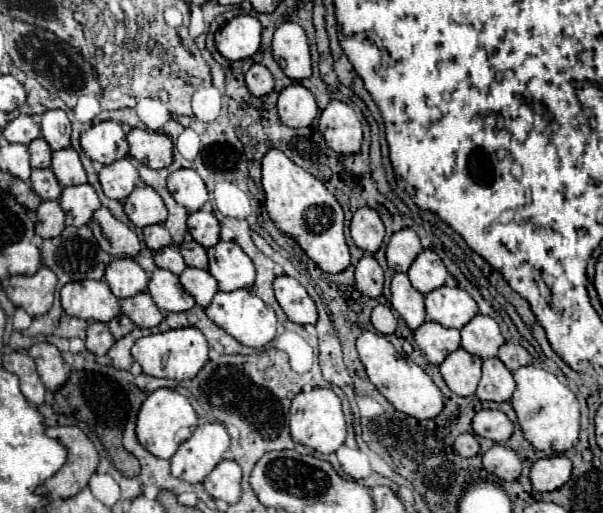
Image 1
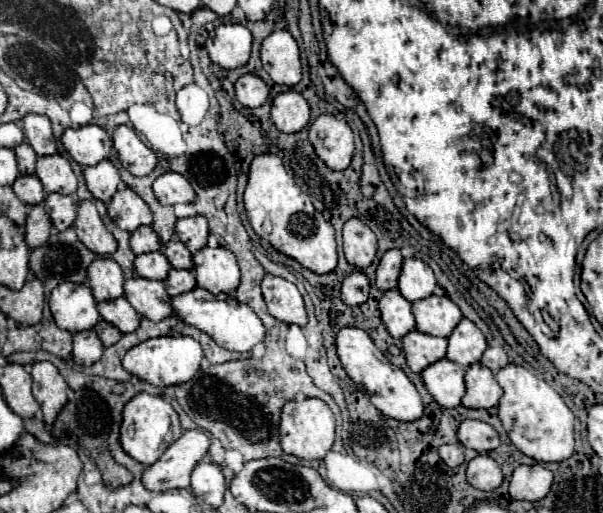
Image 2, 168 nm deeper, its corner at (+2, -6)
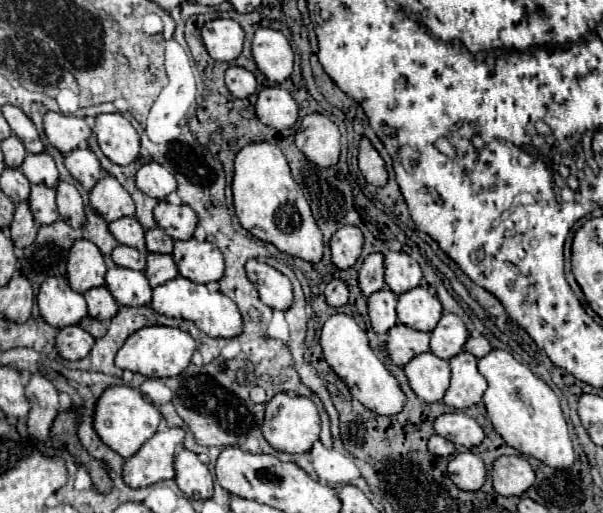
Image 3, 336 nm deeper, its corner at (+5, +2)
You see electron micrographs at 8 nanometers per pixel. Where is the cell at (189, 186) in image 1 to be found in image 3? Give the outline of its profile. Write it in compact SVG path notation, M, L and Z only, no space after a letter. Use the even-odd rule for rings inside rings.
M157 162L143 164L137 170L135 184L143 194L147 194L147 196L151 196L155 200L165 200L167 194L177 190L177 182L175 182L173 174L167 168L163 168L161 164L157 164Z

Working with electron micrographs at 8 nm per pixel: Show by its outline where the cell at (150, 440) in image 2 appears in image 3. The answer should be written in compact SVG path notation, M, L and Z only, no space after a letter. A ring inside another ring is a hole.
M109 386L103 390L99 400L95 402L93 424L99 438L119 456L131 458L145 440L149 440L161 422L161 414L153 402L149 402L139 390L131 386Z

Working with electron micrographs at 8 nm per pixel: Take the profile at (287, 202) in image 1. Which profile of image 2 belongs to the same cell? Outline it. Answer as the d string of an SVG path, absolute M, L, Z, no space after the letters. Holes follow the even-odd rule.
M274 154L256 156L250 164L244 206L254 232L268 240L278 252L294 258L316 274L328 274L338 264L334 226L312 206L310 198L296 186L282 160Z

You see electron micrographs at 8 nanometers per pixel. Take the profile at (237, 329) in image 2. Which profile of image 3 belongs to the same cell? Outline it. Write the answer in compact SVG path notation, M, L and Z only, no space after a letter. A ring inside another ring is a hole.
M177 276L175 280L169 280L167 284L153 288L149 306L155 312L165 314L169 318L191 320L201 332L205 332L207 336L213 336L213 338L233 338L241 332L241 326L243 326L237 304L231 298L227 298L221 292L211 292L211 290L207 290L205 284L195 284L181 276Z

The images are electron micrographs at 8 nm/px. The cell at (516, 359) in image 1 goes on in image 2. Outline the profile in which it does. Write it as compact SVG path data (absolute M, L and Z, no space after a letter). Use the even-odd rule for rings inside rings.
M490 346L486 352L484 352L484 356L482 356L482 360L480 360L484 366L488 366L492 372L498 372L498 368L504 368L506 364L510 364L510 358L508 358L508 354L504 352L504 348L500 348L500 346Z

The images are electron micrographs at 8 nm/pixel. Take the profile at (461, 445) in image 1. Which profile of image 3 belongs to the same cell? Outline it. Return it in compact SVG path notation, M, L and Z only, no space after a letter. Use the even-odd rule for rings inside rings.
M433 434L433 436L429 438L429 442L427 442L427 450L429 450L431 454L435 454L435 456L449 458L449 456L453 454L455 446L453 446L453 444L451 444L447 438L441 438L441 436Z

